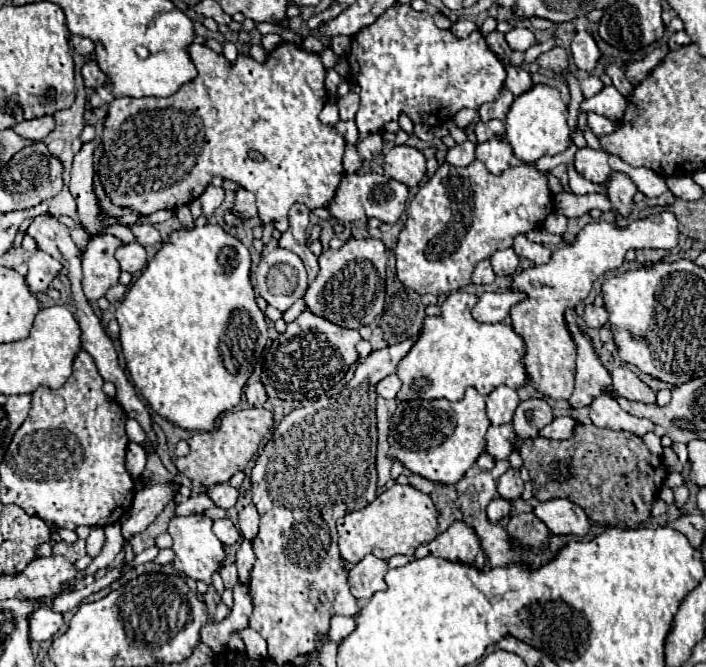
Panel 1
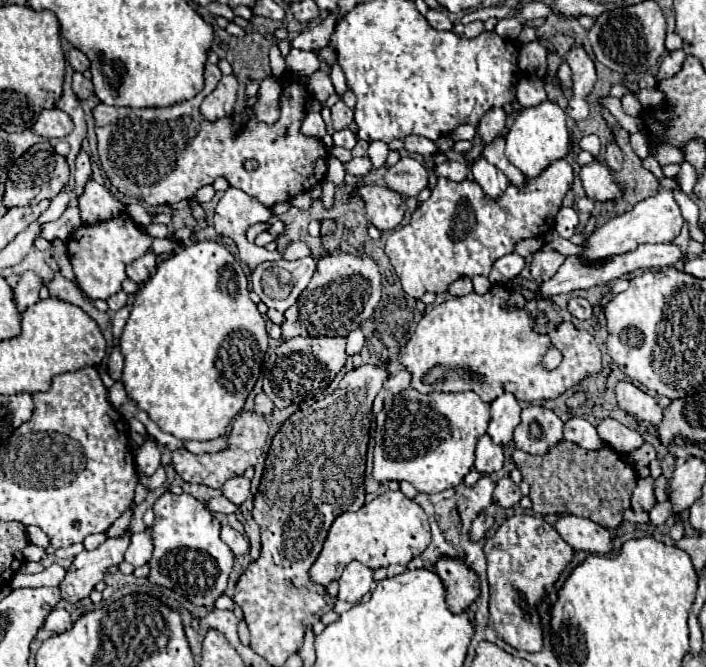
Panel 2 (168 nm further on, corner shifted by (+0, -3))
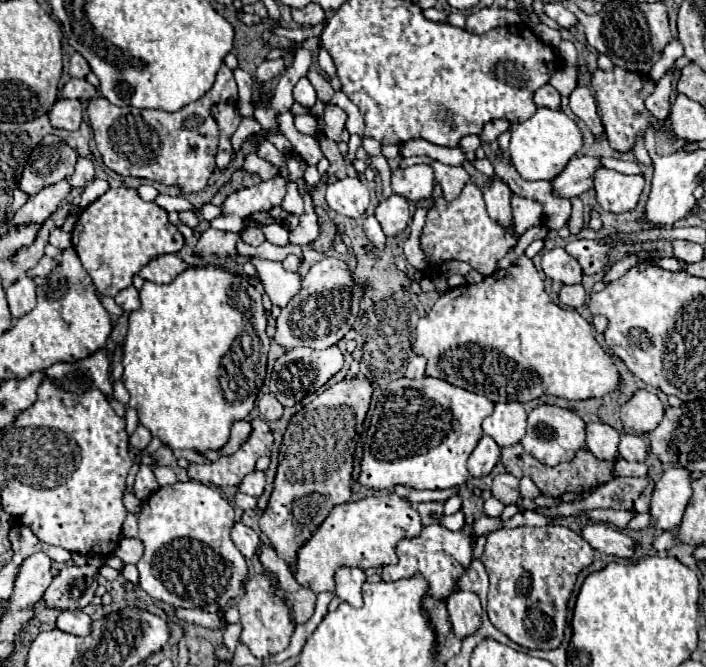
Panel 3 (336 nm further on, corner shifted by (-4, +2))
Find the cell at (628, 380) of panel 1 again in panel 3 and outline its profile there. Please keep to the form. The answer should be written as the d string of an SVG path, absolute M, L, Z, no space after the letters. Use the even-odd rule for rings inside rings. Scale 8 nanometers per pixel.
M640 389L628 403L622 405L620 419L624 427L630 427L634 433L650 433L658 427L664 417L664 407L656 393Z

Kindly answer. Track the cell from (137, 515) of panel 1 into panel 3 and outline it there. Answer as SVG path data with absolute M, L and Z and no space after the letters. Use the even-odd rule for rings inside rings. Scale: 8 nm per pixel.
M66 565L60 575L54 577L46 593L42 595L42 601L50 609L84 609L98 587L98 569L92 565L76 567Z

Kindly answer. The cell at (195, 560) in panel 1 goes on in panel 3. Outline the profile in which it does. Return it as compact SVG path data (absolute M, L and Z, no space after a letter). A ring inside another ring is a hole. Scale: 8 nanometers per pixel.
M178 481L174 485L160 487L138 513L138 539L144 545L144 555L136 563L140 571L140 587L148 597L170 603L176 607L214 607L224 609L230 599L238 597L242 583L248 575L246 559L230 539L234 527L234 507L222 497L222 493L200 481Z

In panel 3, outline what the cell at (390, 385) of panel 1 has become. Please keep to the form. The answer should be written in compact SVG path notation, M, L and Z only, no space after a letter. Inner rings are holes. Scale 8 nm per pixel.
M414 357L408 367L406 367L406 377L410 379L422 379L424 377L424 369L426 369L426 359L424 357Z

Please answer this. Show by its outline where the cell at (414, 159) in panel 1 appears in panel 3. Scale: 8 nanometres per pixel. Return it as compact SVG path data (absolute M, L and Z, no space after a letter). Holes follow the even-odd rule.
M414 165L408 169L392 171L392 189L408 201L430 199L434 189L434 175L430 165Z

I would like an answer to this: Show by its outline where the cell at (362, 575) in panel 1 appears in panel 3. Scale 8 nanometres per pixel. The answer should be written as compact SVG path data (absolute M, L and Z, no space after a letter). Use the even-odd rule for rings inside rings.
M342 567L340 571L336 571L334 575L336 581L336 597L340 601L350 603L352 607L362 607L362 583L366 581L366 575L362 569L356 567Z

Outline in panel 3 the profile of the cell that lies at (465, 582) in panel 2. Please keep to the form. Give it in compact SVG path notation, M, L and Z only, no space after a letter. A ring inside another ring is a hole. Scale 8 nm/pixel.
M454 591L448 597L448 613L452 631L458 639L474 635L482 625L482 607L478 595L472 595L468 591Z

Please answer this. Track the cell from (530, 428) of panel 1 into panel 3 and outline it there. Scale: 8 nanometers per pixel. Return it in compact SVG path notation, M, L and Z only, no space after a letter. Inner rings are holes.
M538 405L528 415L528 431L522 437L522 447L528 455L538 459L540 463L554 467L564 461L572 461L574 455L586 445L586 423L570 409L562 409L558 405Z

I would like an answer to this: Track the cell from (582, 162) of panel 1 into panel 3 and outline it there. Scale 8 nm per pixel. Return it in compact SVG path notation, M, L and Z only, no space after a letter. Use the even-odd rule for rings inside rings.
M600 169L594 177L596 199L604 211L626 213L636 209L644 189L642 175L622 175L612 169Z

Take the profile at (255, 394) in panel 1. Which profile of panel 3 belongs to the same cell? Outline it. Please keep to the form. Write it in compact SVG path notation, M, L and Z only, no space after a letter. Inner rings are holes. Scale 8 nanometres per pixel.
M272 393L262 395L258 399L258 409L266 421L278 421L282 417L282 411L284 411L284 407L278 403L278 399Z

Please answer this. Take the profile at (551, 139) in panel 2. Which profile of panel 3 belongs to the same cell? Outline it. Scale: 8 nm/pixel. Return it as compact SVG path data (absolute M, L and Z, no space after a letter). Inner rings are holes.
M538 107L538 111L528 121L512 125L510 135L510 161L526 181L552 181L582 147L582 131L578 125L562 111L546 107Z

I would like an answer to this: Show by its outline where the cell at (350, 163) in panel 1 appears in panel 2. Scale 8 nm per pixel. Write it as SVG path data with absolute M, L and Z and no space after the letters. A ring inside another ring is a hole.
M328 158L328 180L338 186L344 182L344 178L346 178L344 164L338 158Z

